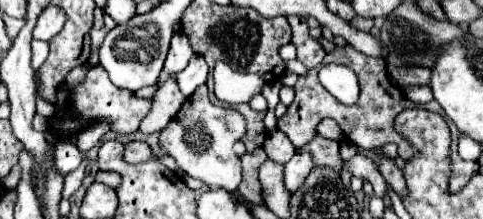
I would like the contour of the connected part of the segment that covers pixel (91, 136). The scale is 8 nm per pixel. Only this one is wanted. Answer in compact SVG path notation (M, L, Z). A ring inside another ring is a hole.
M98 122L90 128L86 129L82 133L78 133L77 137L77 147L78 149L85 153L98 143L101 138L110 131L110 126L107 122Z

